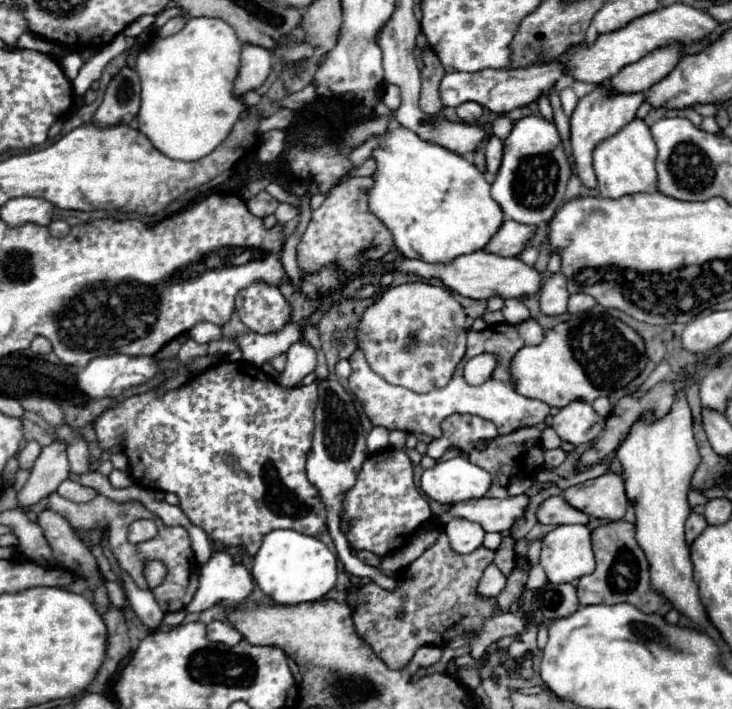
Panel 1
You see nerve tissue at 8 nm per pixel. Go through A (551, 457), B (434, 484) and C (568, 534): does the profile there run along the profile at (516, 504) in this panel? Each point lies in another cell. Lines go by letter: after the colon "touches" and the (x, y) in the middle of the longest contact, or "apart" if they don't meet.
A: apart
B: touches (463, 500)
C: apart

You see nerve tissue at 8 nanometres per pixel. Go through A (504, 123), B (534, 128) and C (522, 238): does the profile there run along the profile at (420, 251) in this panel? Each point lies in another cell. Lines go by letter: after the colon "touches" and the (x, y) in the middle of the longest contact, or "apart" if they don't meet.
A: apart
B: touches (496, 202)
C: touches (494, 233)

